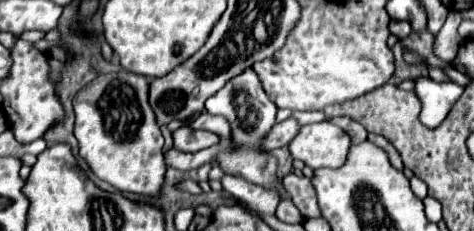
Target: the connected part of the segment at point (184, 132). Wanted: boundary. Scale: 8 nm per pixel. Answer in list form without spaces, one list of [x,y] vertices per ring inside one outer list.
[[[184,126],[174,132],[174,148],[182,150],[182,152],[198,152],[198,150],[210,148],[218,142],[220,142],[218,134],[206,132],[206,130],[192,130],[192,128]]]

